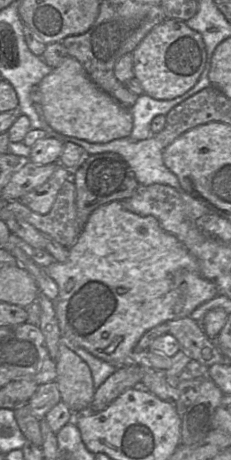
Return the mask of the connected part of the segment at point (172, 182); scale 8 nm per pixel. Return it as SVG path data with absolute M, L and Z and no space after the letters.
M42 103L33 104L40 119L42 120L42 129L47 133L48 136L53 137L62 143L71 142L81 146L88 155L112 152L120 155L132 169L135 174L135 178L138 183L142 186L148 186L152 184L163 184L169 185L176 189L180 189L180 184L177 176L172 173L163 162L163 150L164 145L158 141L154 136L143 140L134 140L131 137L125 137L115 139L108 143L90 143L88 141L78 139L75 137L69 137L61 133L56 132L47 122L43 111Z

